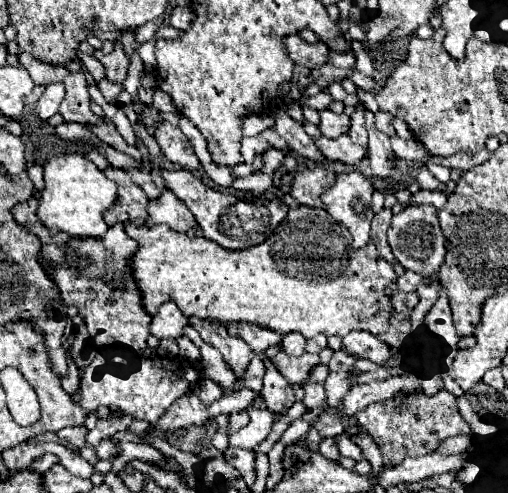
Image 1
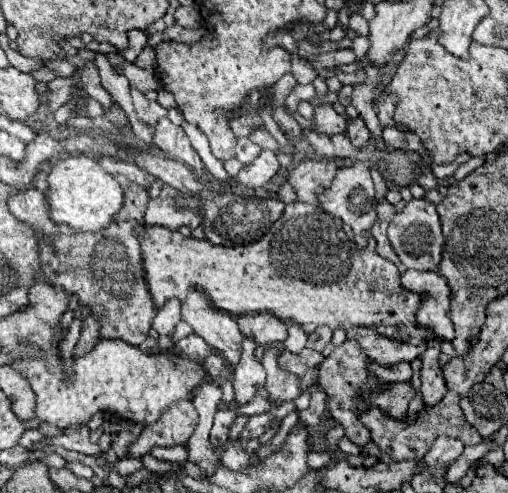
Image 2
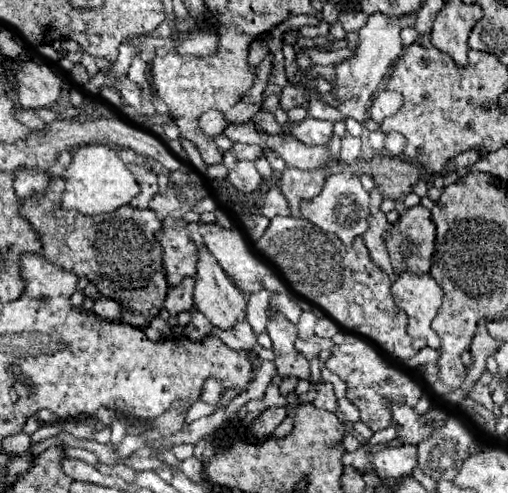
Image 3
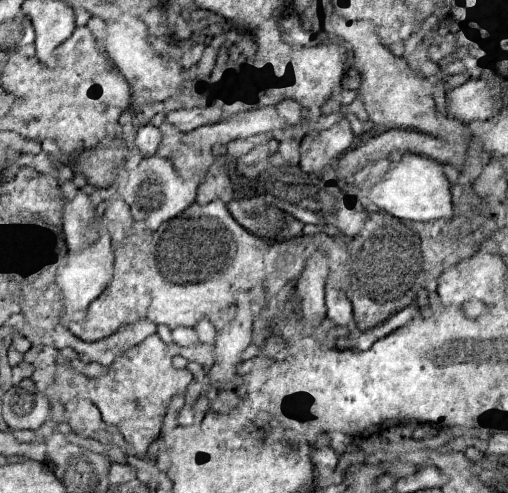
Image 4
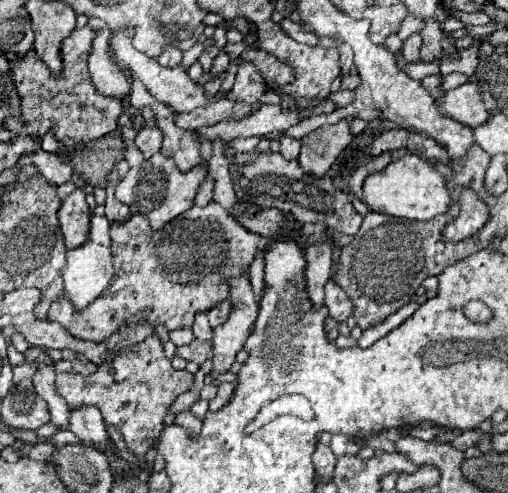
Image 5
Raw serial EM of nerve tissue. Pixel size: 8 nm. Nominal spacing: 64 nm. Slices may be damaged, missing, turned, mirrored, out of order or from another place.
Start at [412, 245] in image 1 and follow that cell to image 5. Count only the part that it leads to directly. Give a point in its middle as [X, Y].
[74, 213]

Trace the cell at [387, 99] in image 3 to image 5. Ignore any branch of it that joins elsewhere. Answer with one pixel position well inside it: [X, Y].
[110, 81]

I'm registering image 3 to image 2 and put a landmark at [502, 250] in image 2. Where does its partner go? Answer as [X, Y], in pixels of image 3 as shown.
[494, 260]

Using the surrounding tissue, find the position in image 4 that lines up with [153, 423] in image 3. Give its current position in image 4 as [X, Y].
[360, 431]

